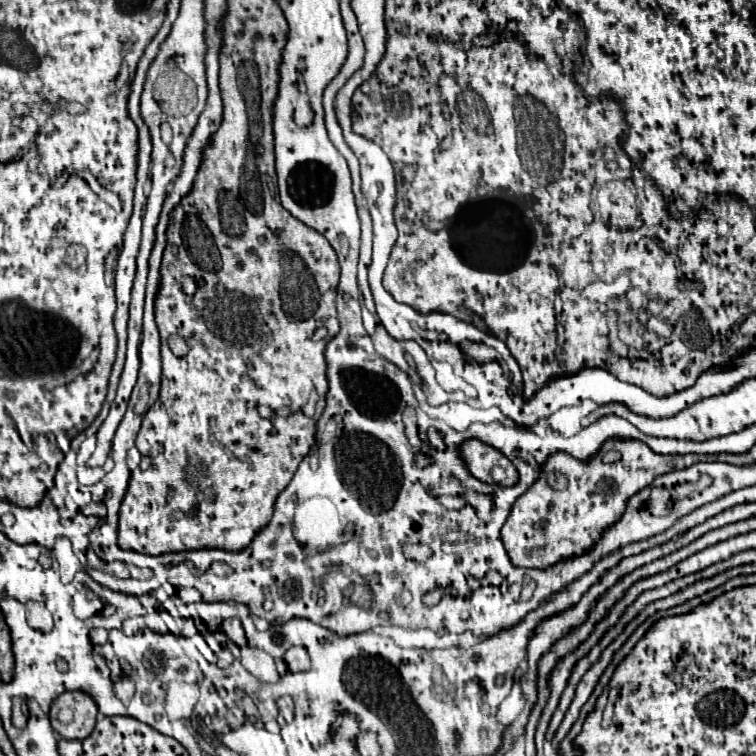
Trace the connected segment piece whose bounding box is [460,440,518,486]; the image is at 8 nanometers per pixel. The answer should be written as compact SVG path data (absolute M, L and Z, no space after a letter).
M466 440L460 448L460 454L462 454L464 462L468 464L468 470L482 482L494 484L494 480L490 476L490 470L494 466L500 466L506 472L506 478L500 482L502 486L512 486L518 480L518 472L512 466L512 462L502 452L498 452L496 448L492 448L488 444L482 444L478 440Z

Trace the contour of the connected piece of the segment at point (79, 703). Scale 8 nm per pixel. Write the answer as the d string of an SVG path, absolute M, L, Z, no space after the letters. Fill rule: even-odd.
M64 692L60 694L52 708L50 708L50 722L52 728L66 740L82 740L88 736L88 732L92 732L92 724L96 724L96 704L94 700L84 694L84 692ZM66 706L70 710L74 710L74 720L70 724L62 724L58 720L58 712L60 708Z

